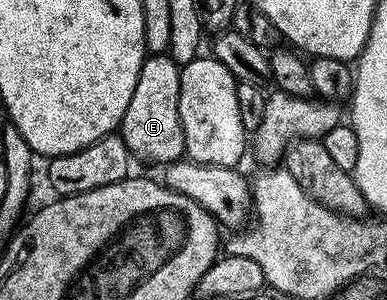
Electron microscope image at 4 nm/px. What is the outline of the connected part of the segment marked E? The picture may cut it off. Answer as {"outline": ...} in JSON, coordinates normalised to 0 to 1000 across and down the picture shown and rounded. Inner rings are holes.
{"outline":[[[437,177],[388,180],[362,227],[351,307],[331,333],[310,443],[339,517],[367,540],[426,547],[463,537],[481,510],[475,427],[465,413],[465,220]]]}

